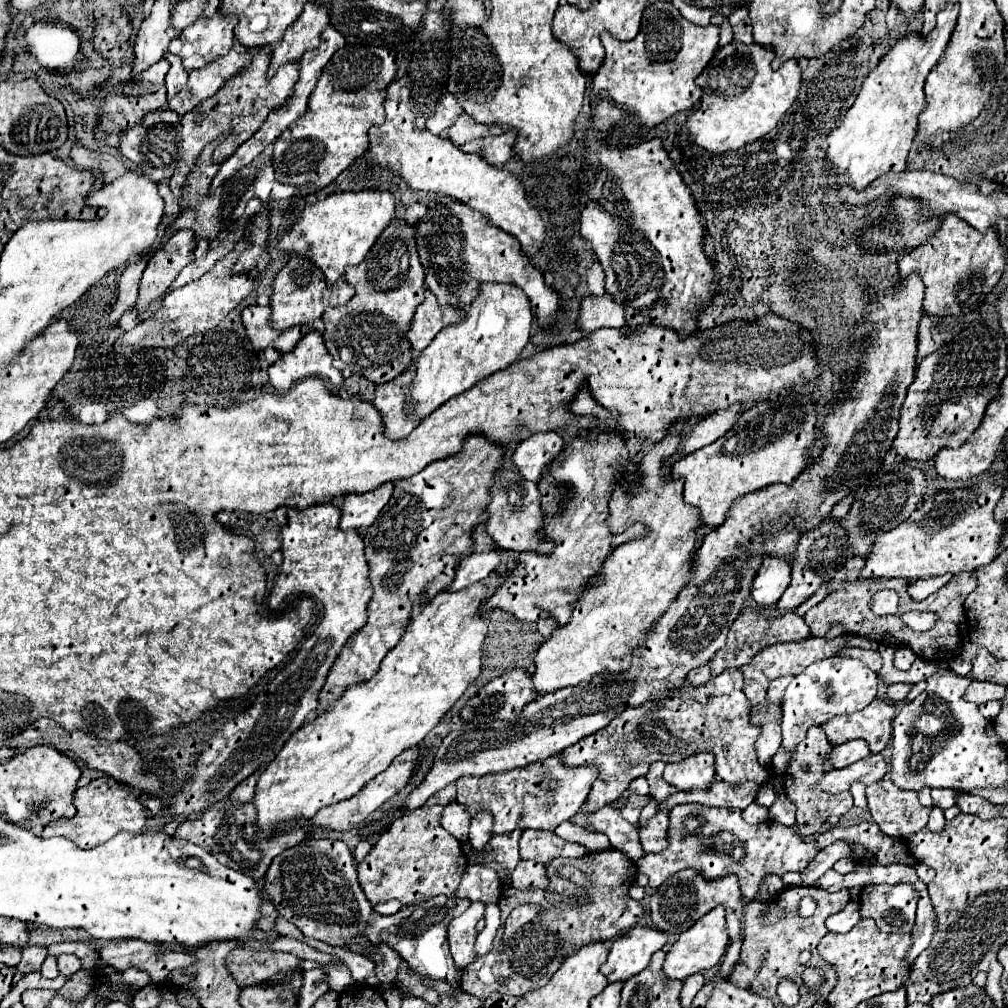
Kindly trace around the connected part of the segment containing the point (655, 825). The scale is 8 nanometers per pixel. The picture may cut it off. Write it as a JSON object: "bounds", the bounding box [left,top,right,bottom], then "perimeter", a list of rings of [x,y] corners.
{"bounds":[639,810,669,854],"perimeter":[[[659,810],[645,826],[639,826],[639,840],[645,854],[649,852],[661,852],[667,846],[667,826],[669,826],[669,814],[665,810]]]}

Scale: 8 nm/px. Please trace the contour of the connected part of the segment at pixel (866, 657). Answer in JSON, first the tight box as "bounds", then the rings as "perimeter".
{"bounds":[839,648,882,672],"perimeter":[[[849,648],[839,652],[839,656],[851,657],[861,660],[865,666],[869,666],[871,670],[878,672],[882,667],[882,658],[877,650],[861,650],[861,648]]]}

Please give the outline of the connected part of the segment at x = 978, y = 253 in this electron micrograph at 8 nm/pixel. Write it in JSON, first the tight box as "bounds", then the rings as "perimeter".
{"bounds":[899,214,1007,318],"perimeter":[[[947,214],[941,222],[941,226],[927,238],[925,244],[919,244],[917,248],[913,248],[909,254],[899,258],[899,282],[903,282],[911,272],[917,272],[923,282],[925,282],[925,302],[923,302],[923,310],[927,316],[933,318],[961,318],[967,316],[969,312],[977,310],[987,294],[995,288],[995,284],[999,282],[1003,268],[1005,268],[1005,260],[1007,260],[1007,250],[999,244],[997,238],[997,230],[989,228],[985,234],[977,232],[975,228],[971,228],[965,220]]]}

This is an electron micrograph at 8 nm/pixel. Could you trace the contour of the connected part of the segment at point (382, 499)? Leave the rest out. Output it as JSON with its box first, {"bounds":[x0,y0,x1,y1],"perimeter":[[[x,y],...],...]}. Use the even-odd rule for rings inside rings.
{"bounds":[341,482,393,534],"perimeter":[[[393,482],[381,484],[377,490],[365,494],[345,494],[341,506],[341,530],[357,530],[365,534],[369,526],[375,522],[383,506],[389,502],[393,492]]]}

